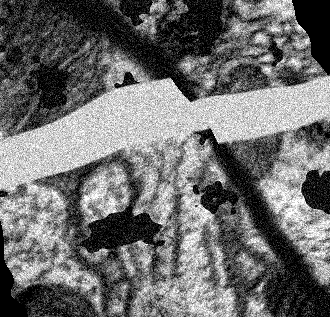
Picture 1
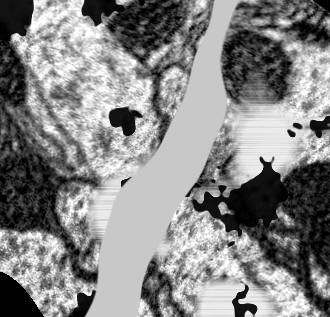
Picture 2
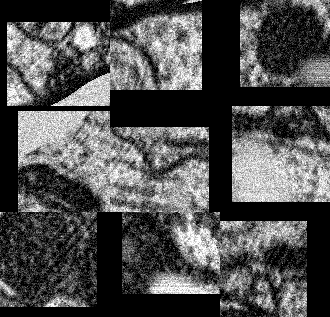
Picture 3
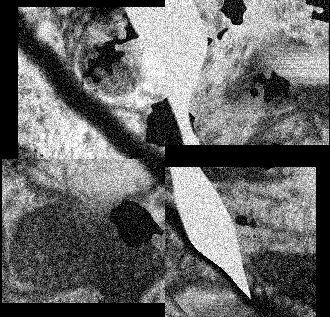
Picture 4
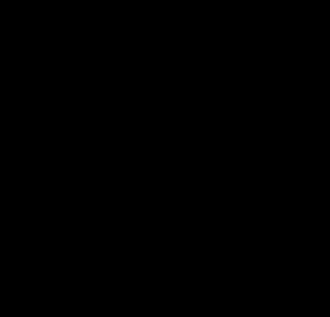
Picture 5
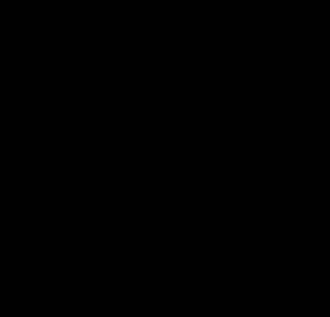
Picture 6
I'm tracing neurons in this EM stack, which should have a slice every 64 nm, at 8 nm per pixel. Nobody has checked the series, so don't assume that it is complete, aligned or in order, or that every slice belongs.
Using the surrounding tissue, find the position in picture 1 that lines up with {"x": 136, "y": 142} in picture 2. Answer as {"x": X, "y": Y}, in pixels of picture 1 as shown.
{"x": 184, "y": 153}

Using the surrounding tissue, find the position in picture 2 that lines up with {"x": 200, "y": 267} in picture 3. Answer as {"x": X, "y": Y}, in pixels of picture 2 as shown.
{"x": 63, "y": 229}

